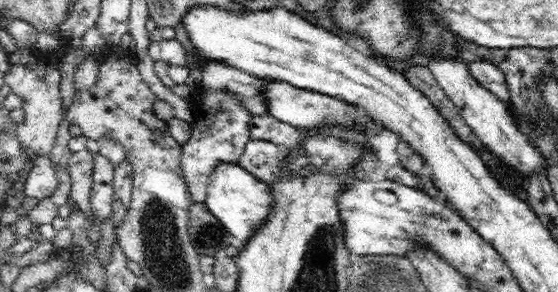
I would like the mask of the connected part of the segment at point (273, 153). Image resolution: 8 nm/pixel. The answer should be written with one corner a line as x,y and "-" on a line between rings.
264,139
248,140
239,157
238,163
248,172
254,174
260,181
271,184
276,178
285,176
285,167
287,166
287,153
289,149
278,146
271,141

